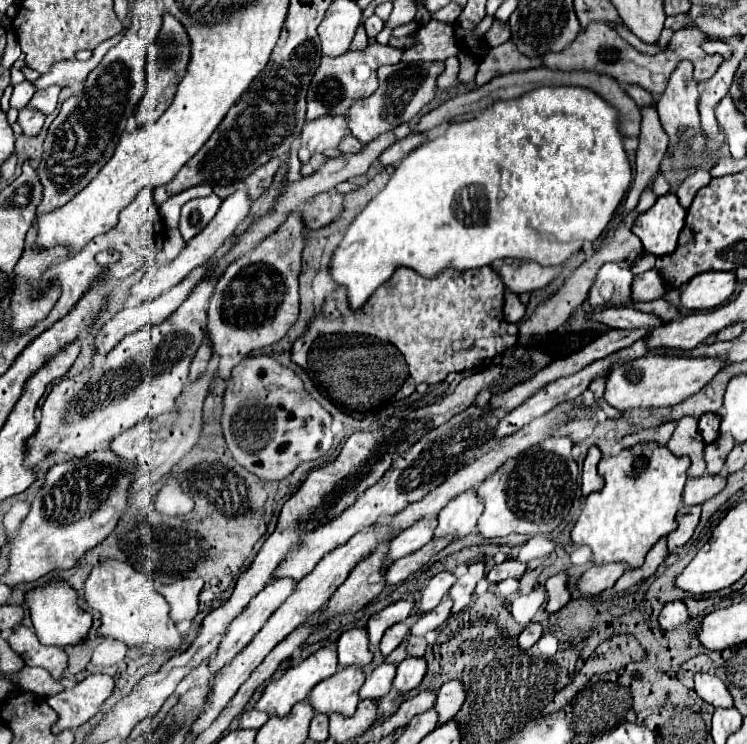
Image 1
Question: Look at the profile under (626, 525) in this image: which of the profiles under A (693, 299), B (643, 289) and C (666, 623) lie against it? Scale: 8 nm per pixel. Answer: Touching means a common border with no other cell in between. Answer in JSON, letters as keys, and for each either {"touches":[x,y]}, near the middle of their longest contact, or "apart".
{"A":"apart","B":"apart","C":"apart"}

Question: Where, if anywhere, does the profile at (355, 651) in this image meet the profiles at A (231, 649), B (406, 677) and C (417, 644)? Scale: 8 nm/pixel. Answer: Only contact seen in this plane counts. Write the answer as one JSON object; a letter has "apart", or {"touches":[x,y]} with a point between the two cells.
{"A":"apart","B":"apart","C":"apart"}

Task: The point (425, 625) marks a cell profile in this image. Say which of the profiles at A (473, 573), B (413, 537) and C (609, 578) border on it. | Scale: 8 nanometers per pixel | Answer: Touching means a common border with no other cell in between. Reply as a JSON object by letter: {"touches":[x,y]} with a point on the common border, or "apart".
{"A":{"touches":[451,603]},"B":"apart","C":"apart"}

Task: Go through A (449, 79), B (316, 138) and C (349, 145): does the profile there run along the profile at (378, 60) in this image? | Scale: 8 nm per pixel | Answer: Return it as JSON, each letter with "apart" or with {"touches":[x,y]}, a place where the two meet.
{"A":"apart","B":{"touches":[327,115]},"C":"apart"}

